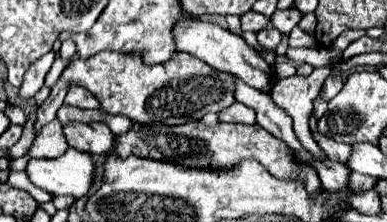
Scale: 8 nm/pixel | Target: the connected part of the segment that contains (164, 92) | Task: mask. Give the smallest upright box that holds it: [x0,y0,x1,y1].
[36,51,236,133]

